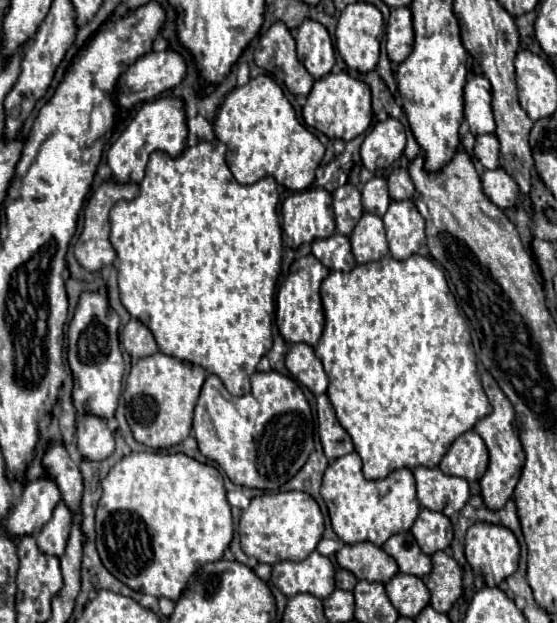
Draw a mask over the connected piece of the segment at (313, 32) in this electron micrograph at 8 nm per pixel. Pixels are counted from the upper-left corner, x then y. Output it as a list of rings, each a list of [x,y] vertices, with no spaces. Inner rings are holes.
[[[305,19],[297,29],[295,41],[299,61],[315,79],[321,79],[331,71],[331,67],[335,65],[333,41],[321,23]]]

